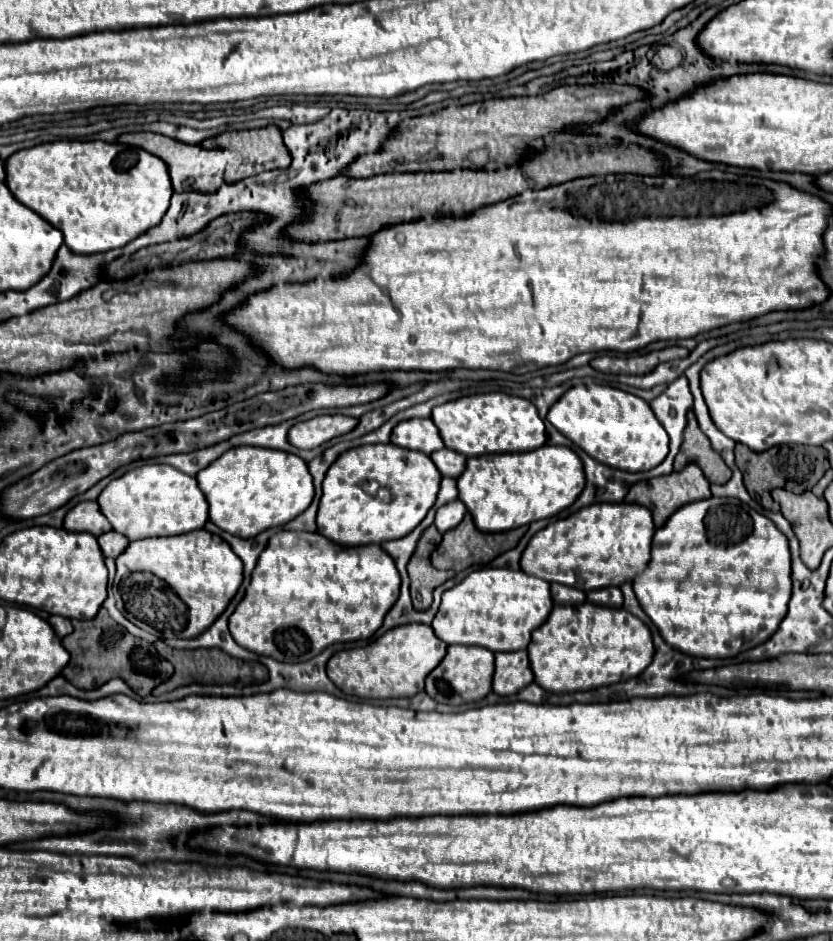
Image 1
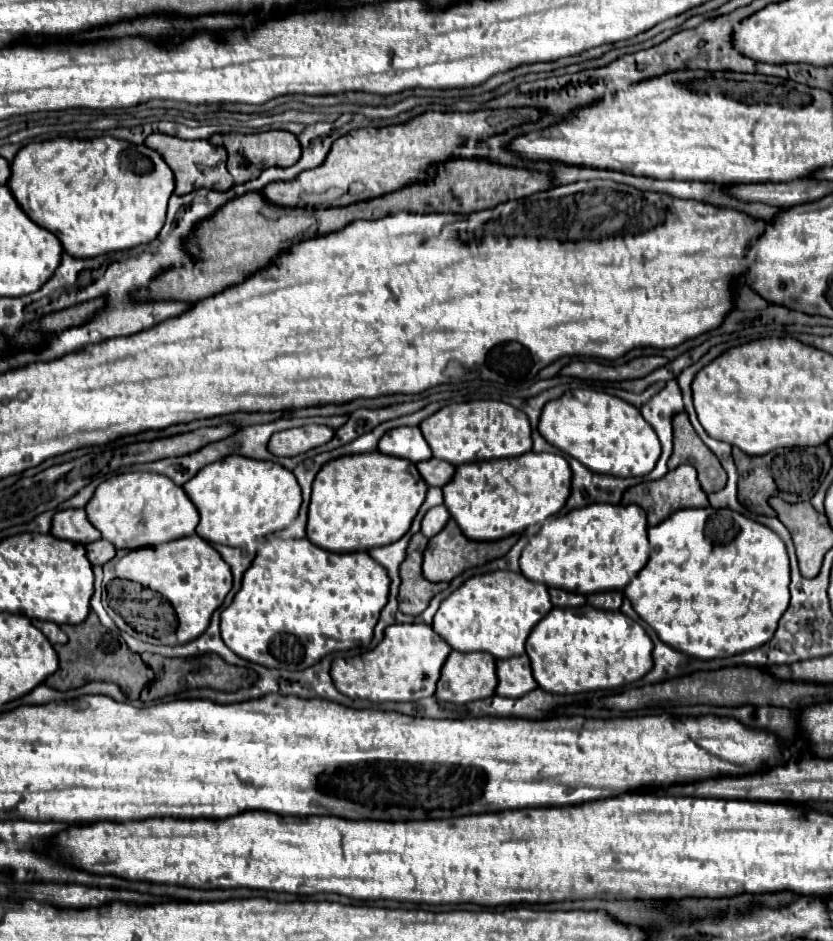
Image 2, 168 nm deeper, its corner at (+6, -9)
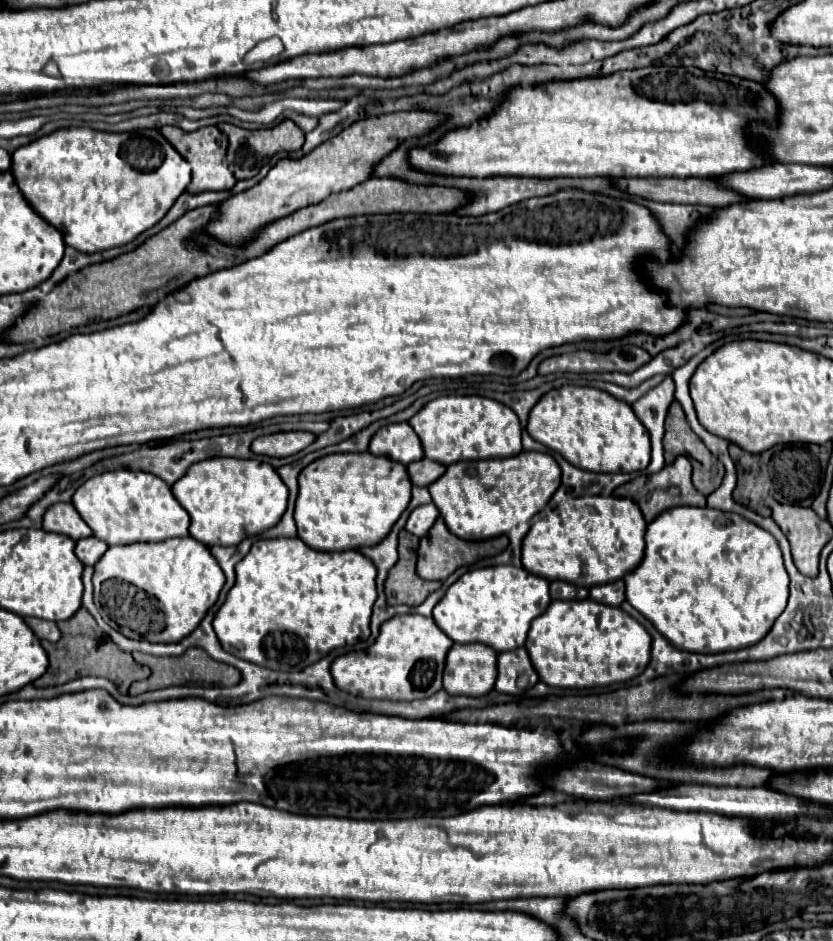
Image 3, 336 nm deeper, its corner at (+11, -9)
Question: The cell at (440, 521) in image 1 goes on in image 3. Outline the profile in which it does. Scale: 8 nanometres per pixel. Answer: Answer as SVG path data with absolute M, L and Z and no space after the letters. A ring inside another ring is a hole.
M434 504L418 506L418 508L410 514L410 518L408 518L408 522L406 522L406 530L408 530L410 534L422 538L422 536L428 534L428 530L430 530L432 524L436 522L436 518L438 518L438 508L436 508Z

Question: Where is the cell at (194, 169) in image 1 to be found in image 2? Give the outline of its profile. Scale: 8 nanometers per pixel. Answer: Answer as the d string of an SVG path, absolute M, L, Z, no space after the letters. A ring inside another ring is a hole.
M151 134L145 144L157 150L173 168L177 184L175 194L189 194L199 188L213 188L213 190L229 190L233 186L233 178L225 168L227 152L221 146L213 146L209 140L181 140L169 134Z

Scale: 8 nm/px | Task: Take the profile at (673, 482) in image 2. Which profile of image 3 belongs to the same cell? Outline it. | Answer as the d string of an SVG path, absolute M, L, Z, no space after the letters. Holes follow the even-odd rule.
M678 456L672 464L664 466L660 472L656 472L652 476L642 474L642 476L622 484L620 488L616 488L614 494L616 496L624 496L624 498L632 498L640 506L644 520L652 522L658 514L662 514L664 510L674 508L674 506L706 506L706 496L700 494L692 486L690 474L692 474L692 466L688 464L688 458L686 456Z

